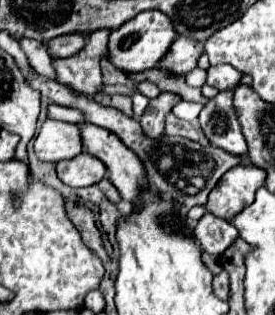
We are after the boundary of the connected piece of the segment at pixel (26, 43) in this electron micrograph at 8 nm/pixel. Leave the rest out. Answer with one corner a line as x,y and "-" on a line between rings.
20,39
20,45
22,49
26,51
26,55
30,57
30,63
32,67
44,77
50,77
50,79
56,79
56,69
52,65
52,59
46,55
44,47
32,39

